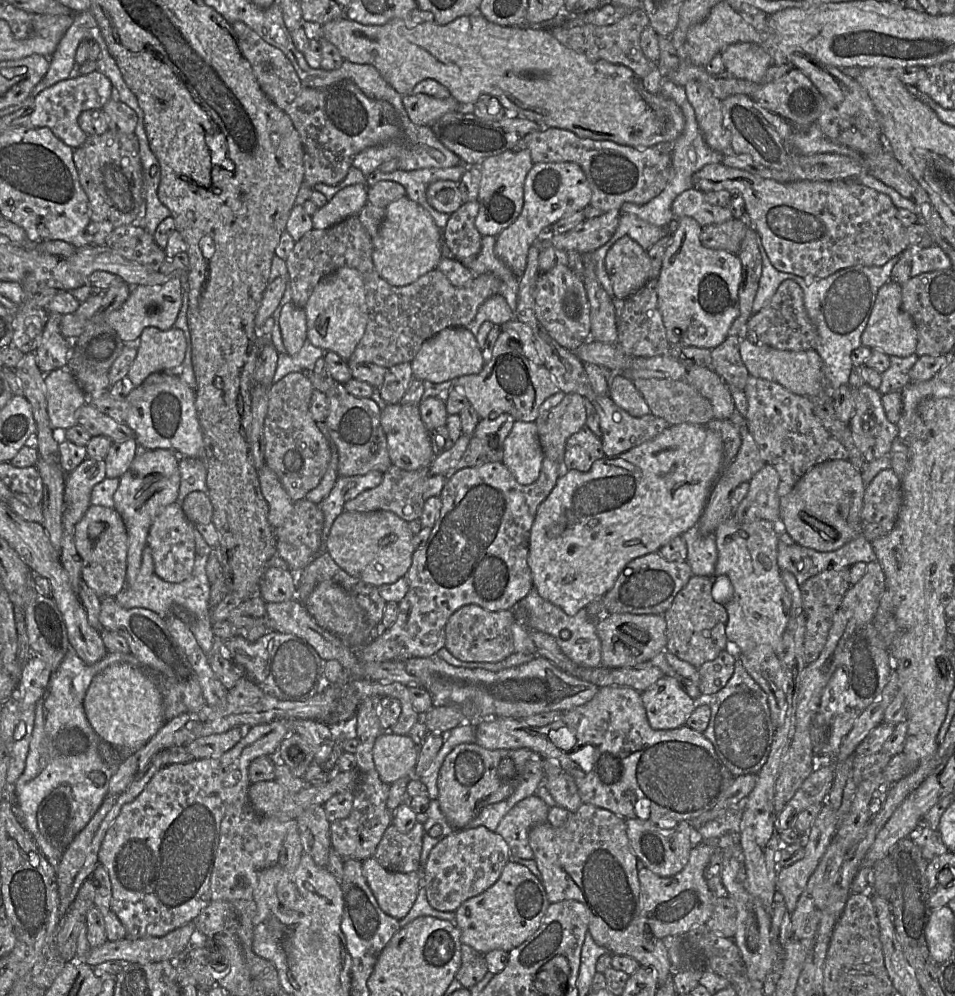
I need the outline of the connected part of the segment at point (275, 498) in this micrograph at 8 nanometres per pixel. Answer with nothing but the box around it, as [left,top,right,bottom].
[259,464,295,530]

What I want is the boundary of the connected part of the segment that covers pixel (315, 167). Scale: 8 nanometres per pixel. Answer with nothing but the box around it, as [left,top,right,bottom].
[285,80,401,186]

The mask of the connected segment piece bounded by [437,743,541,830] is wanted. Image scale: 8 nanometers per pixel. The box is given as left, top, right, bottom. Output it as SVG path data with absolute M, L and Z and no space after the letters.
M477 743L457 745L444 759L437 787L439 807L456 830L464 829L487 805L511 796L523 780L527 762L541 757L526 748L489 750Z

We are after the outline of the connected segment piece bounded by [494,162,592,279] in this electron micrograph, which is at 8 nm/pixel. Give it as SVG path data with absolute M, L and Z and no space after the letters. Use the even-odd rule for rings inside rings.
M544 162L534 164L524 182L523 208L517 219L496 237L494 251L496 256L520 279L527 264L529 248L548 233L548 229L559 219L583 210L590 205L592 191L581 167L574 162Z

